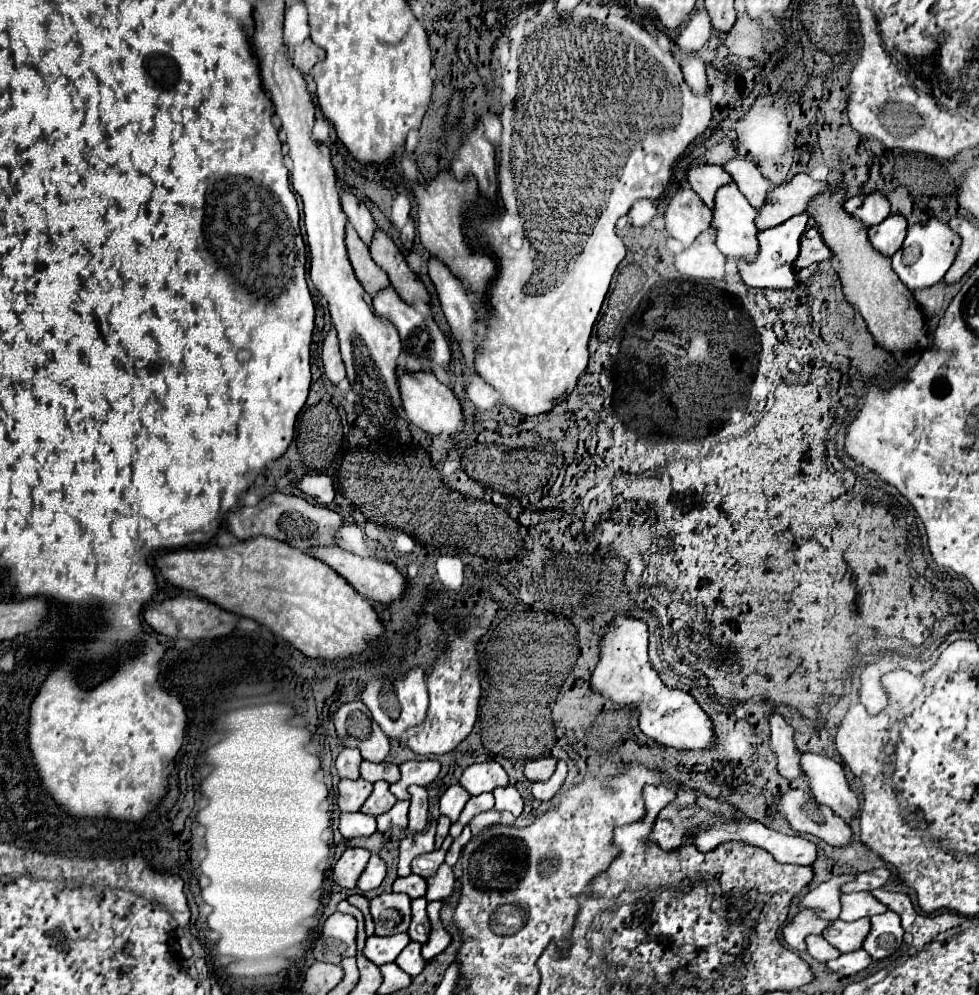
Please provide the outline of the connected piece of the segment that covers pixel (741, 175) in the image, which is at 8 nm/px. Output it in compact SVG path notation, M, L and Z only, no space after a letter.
M743 157L731 159L729 163L723 165L723 169L733 175L733 179L737 183L737 187L741 189L741 193L759 211L761 205L765 205L765 193L769 193L769 189L773 189L773 183L759 173L755 163L747 161Z

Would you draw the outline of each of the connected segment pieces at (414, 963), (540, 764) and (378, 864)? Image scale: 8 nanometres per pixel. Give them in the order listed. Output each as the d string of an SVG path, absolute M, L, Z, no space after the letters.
M409 943L403 951L401 951L401 957L397 957L397 961L395 961L405 973L409 973L411 977L415 977L415 975L419 975L423 969L425 969L425 959L421 957L421 945L417 945L417 943Z
M541 757L537 761L529 761L525 765L525 777L533 783L533 781L547 781L553 773L553 769L557 767L557 759L555 757Z
M371 855L363 875L357 881L357 889L367 893L371 889L377 889L383 883L383 879L385 879L385 861L379 855Z

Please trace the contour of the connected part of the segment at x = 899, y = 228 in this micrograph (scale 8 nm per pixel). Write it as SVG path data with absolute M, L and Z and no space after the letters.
M889 215L883 223L869 227L869 241L875 251L879 251L885 257L891 257L905 239L907 233L907 221L901 215Z

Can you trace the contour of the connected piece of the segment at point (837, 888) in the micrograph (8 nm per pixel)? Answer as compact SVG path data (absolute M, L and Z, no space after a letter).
M841 875L841 877L833 877L825 883L821 883L819 887L801 895L799 905L803 909L817 909L821 913L821 917L835 921L841 913L841 885L853 881L853 877L855 875Z

